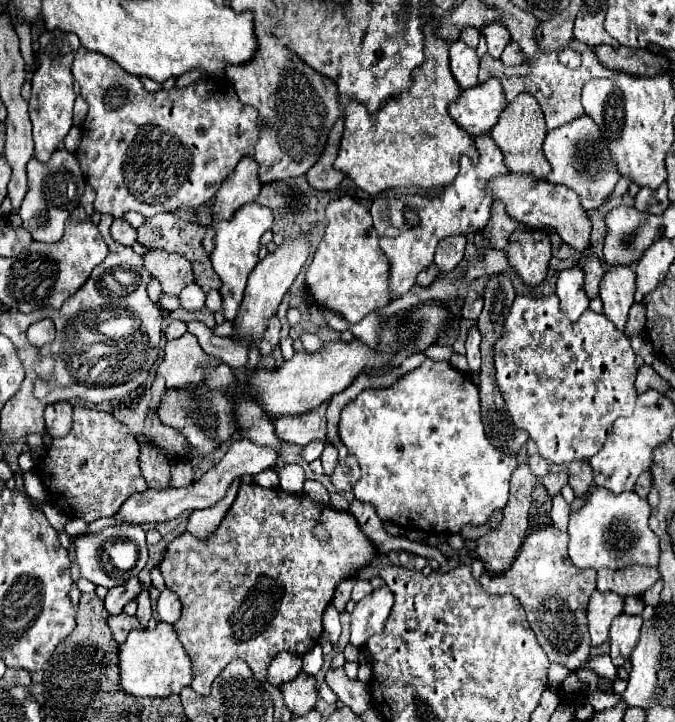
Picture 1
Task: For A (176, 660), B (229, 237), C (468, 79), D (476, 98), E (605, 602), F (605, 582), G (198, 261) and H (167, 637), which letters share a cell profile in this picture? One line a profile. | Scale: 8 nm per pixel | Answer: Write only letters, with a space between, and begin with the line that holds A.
A H
B
C
D
E
F
G

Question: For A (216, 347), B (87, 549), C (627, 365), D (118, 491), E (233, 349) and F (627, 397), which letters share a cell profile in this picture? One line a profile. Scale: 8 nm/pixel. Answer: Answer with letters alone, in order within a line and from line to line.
A E
B
C F
D

